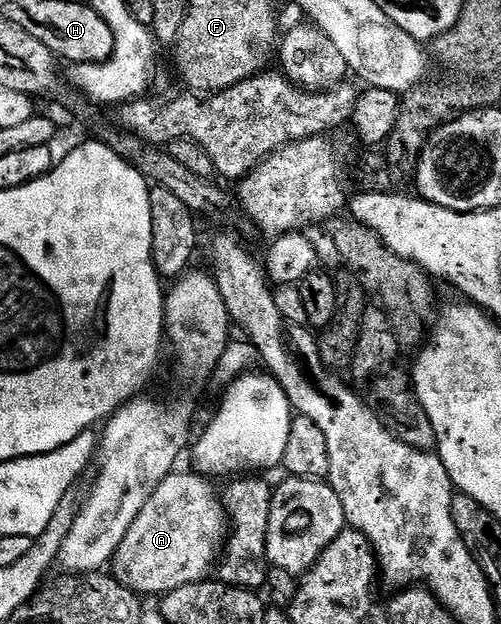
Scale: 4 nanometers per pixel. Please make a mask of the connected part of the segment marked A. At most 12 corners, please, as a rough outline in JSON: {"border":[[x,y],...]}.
{"border":[[167,475],[114,574],[163,597],[213,574],[230,522],[211,478]]}

